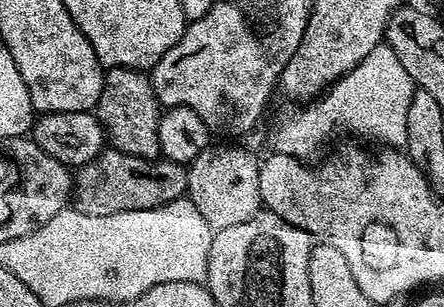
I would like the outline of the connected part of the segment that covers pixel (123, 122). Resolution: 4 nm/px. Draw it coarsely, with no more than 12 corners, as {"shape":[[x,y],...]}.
{"shape":[[136,69],[108,70],[95,112],[112,148],[161,157],[163,106]]}

